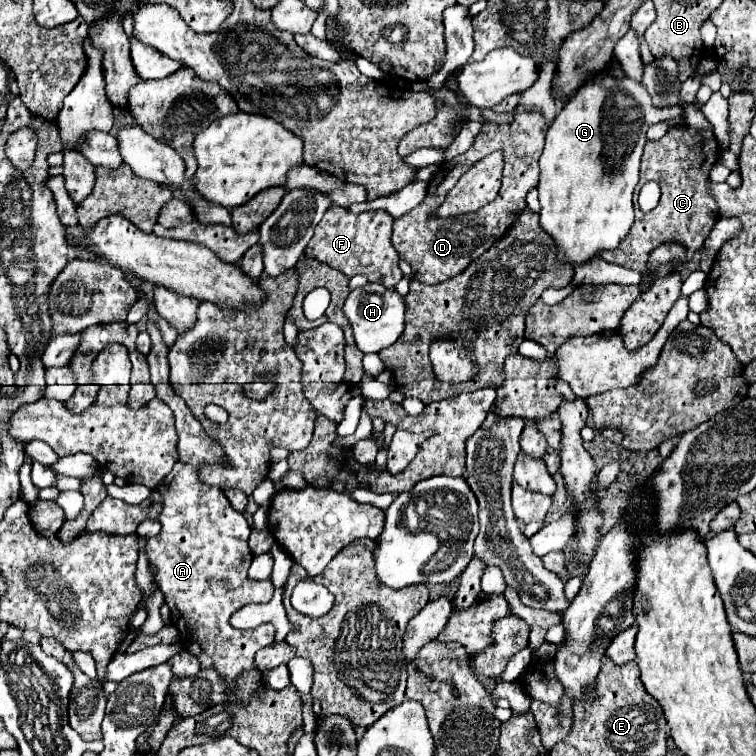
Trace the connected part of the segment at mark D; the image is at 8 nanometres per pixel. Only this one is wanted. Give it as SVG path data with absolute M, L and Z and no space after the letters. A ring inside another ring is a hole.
M526 110L514 114L512 124L484 124L472 148L452 162L446 162L438 168L434 178L428 184L428 192L422 204L394 220L392 246L400 258L408 260L414 272L414 278L424 284L438 284L452 276L458 276L466 270L470 262L480 258L496 240L500 240L508 228L518 220L522 210L526 210L526 194L538 184L538 158L544 148L544 136L550 122L542 116L540 110ZM502 150L504 170L502 170L502 188L494 202L482 206L476 212L460 214L454 218L432 218L432 214L442 206L444 196L454 188L460 176L478 160L486 158L490 152Z

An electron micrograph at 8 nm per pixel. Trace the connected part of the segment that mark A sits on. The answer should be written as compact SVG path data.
M176 462L172 472L158 486L158 492L162 494L162 512L158 516L162 524L162 532L156 538L148 540L146 554L150 564L158 568L156 578L164 592L164 600L172 612L172 624L180 630L180 646L190 654L194 654L200 660L202 668L216 668L220 676L228 682L228 686L234 686L234 680L238 678L240 672L256 668L254 654L260 648L270 646L274 642L274 626L262 624L254 630L236 630L232 628L230 618L246 604L270 602L274 594L274 586L270 580L254 582L246 578L246 570L252 562L252 554L248 548L250 526L244 514L236 512L230 506L222 490L204 484L198 478L198 468L184 462Z

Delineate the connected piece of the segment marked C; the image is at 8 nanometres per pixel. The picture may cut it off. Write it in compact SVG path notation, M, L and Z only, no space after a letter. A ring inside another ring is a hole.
M682 126L682 128L670 130L660 140L648 142L644 146L644 154L642 154L640 182L633 195L634 228L630 228L630 236L626 236L626 240L622 240L622 244L618 248L600 252L600 258L604 258L610 264L620 264L624 268L654 272L657 277L666 276L672 271L677 271L678 266L690 262L692 256L702 248L702 244L708 238L716 220L720 218L718 204L710 194L710 180L708 180L708 174L710 174L712 166L716 164L716 160L718 160L718 142L710 130ZM648 180L660 182L662 198L660 198L660 204L652 212L644 214L638 206L637 197L642 184ZM666 242L682 244L686 248L686 258L672 260L670 264L664 264L662 268L648 268L646 260L648 260L650 252Z

